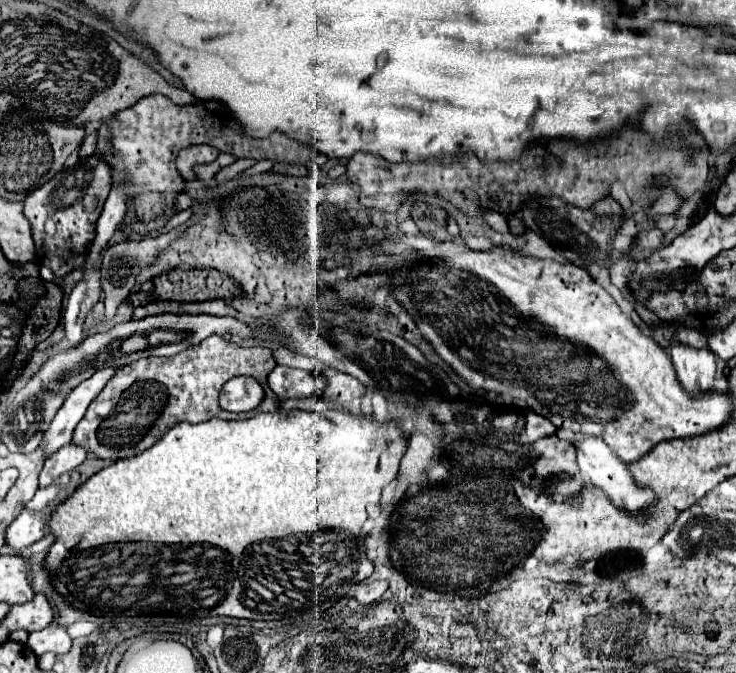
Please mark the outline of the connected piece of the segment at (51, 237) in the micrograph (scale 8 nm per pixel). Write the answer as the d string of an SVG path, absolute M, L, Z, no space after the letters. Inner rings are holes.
M95 151L87 159L71 169L63 169L57 177L31 191L25 199L25 217L31 223L35 241L35 259L39 265L47 265L57 277L65 277L69 271L79 269L85 263L85 247L97 235L97 219L111 189L111 165L101 151Z

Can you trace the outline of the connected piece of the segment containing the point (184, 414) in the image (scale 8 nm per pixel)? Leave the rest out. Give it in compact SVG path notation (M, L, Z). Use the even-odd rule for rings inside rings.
M211 335L207 339L203 339L199 345L193 345L173 357L145 357L139 361L133 361L125 367L119 367L113 375L113 379L109 379L107 387L103 387L103 391L97 395L97 399L93 399L93 403L89 405L85 417L81 419L81 423L77 425L75 433L73 433L73 443L85 447L89 453L93 453L99 459L109 459L109 461L119 461L119 459L127 459L127 457L135 457L141 451L149 449L151 445L155 445L155 441L159 437L165 435L167 429L171 429L173 425L187 421L187 423L201 423L201 421L209 421L213 417L221 417L221 419L249 419L253 417L253 413L257 411L275 411L277 409L277 397L273 395L273 391L267 385L267 375L269 371L275 367L275 361L271 357L271 349L265 347L241 347L233 341L225 341L223 337ZM239 375L249 375L253 379L257 379L263 385L265 391L265 399L261 401L261 405L249 413L227 413L221 409L217 397L221 387Z

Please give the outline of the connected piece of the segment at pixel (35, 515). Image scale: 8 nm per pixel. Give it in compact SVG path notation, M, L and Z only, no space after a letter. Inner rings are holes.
M23 509L21 515L9 525L5 541L13 549L23 549L23 547L39 541L43 535L45 535L45 523L41 521L41 513Z

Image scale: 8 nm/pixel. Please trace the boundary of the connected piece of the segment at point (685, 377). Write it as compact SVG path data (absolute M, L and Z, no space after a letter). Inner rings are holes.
M675 345L671 351L673 367L683 389L691 395L699 395L713 387L715 379L715 355L709 349L693 349L689 345Z

